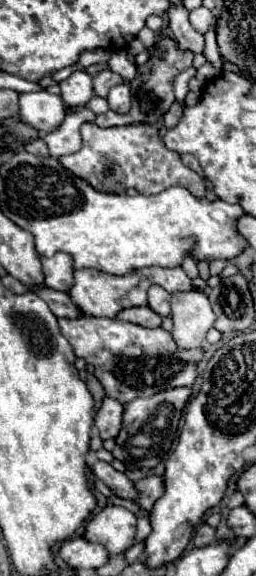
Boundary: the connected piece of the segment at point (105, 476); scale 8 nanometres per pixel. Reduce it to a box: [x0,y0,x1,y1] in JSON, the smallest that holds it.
[92,461,138,499]

